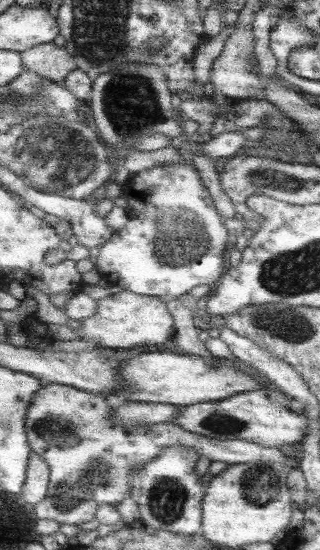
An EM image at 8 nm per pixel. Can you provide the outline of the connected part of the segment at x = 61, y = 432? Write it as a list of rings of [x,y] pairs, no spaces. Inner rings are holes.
[[[47,385],[35,397],[27,417],[29,445],[51,465],[51,487],[43,503],[39,503],[37,519],[53,519],[59,525],[79,525],[97,519],[97,509],[105,503],[117,505],[131,495],[131,473],[137,467],[149,465],[173,445],[197,449],[203,457],[225,461],[229,465],[281,463],[295,469],[297,457],[283,455],[279,447],[265,447],[255,441],[217,441],[199,433],[185,431],[173,423],[151,427],[115,427],[113,411],[107,397],[87,393],[69,385]]]

